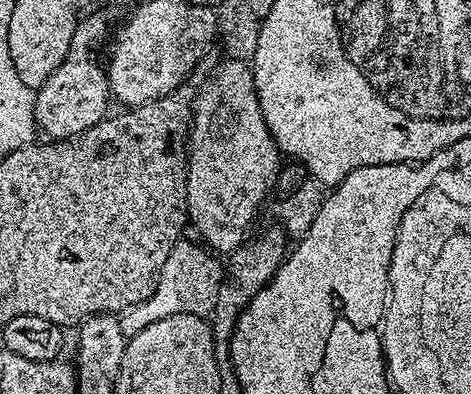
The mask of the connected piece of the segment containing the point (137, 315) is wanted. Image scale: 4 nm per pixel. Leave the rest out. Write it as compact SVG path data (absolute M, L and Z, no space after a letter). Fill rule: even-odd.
M180 241L173 245L169 257L165 257L165 265L159 274L153 293L145 301L133 305L118 316L121 333L125 336L141 333L141 329L149 329L153 321L161 321L165 317L173 317L177 313L210 316L217 305L217 293L223 284L224 264L214 259L206 246L198 242Z

